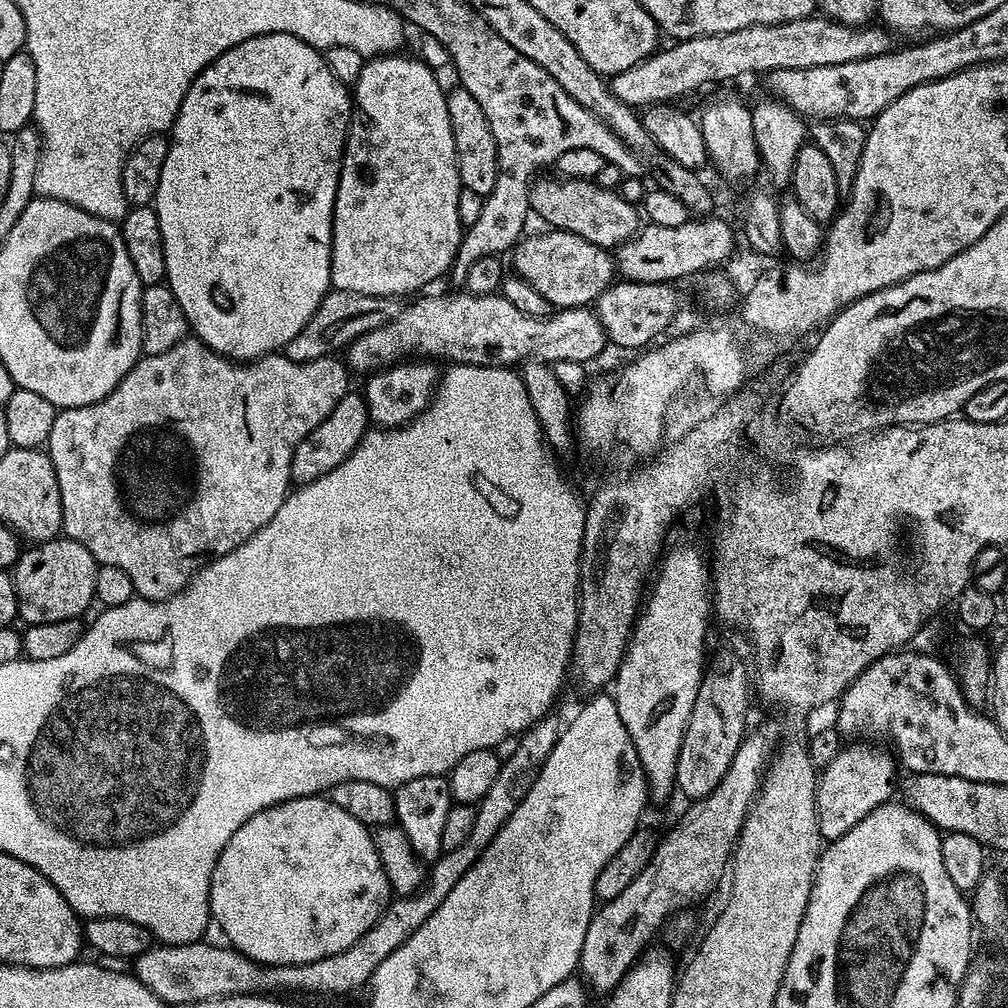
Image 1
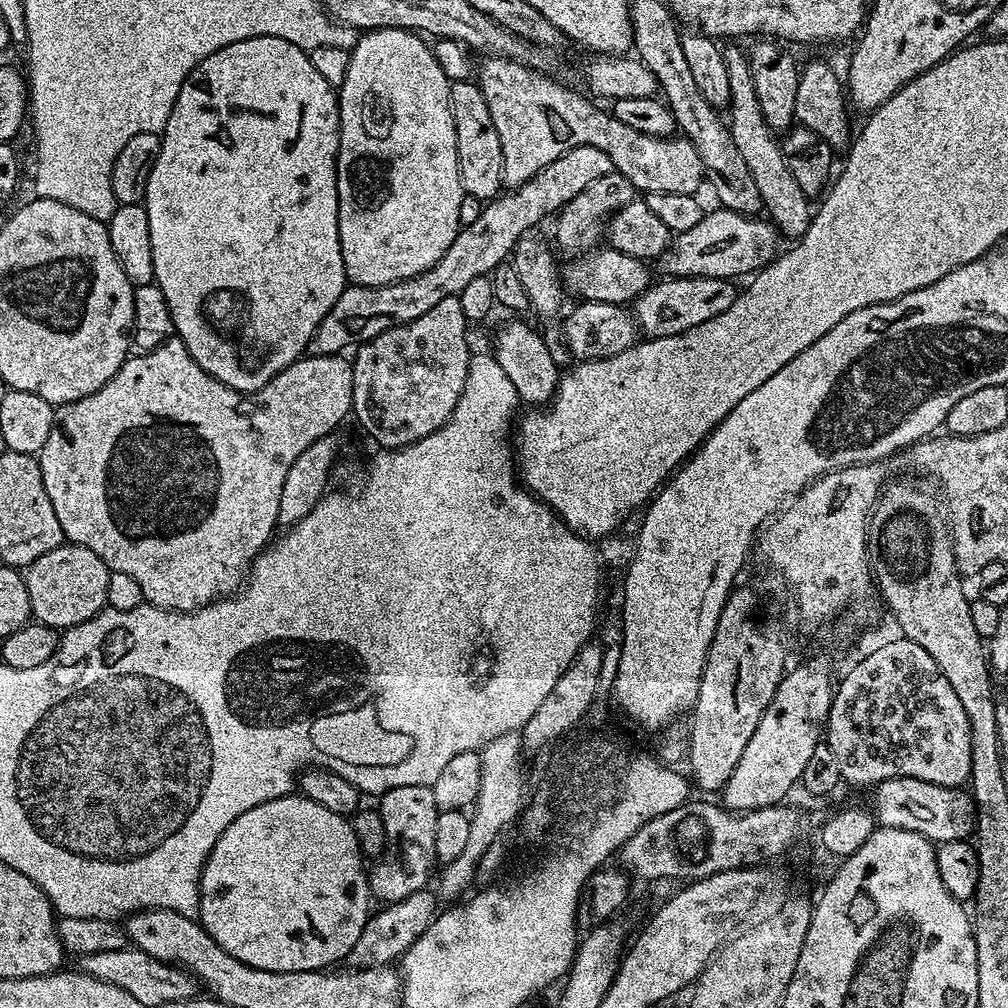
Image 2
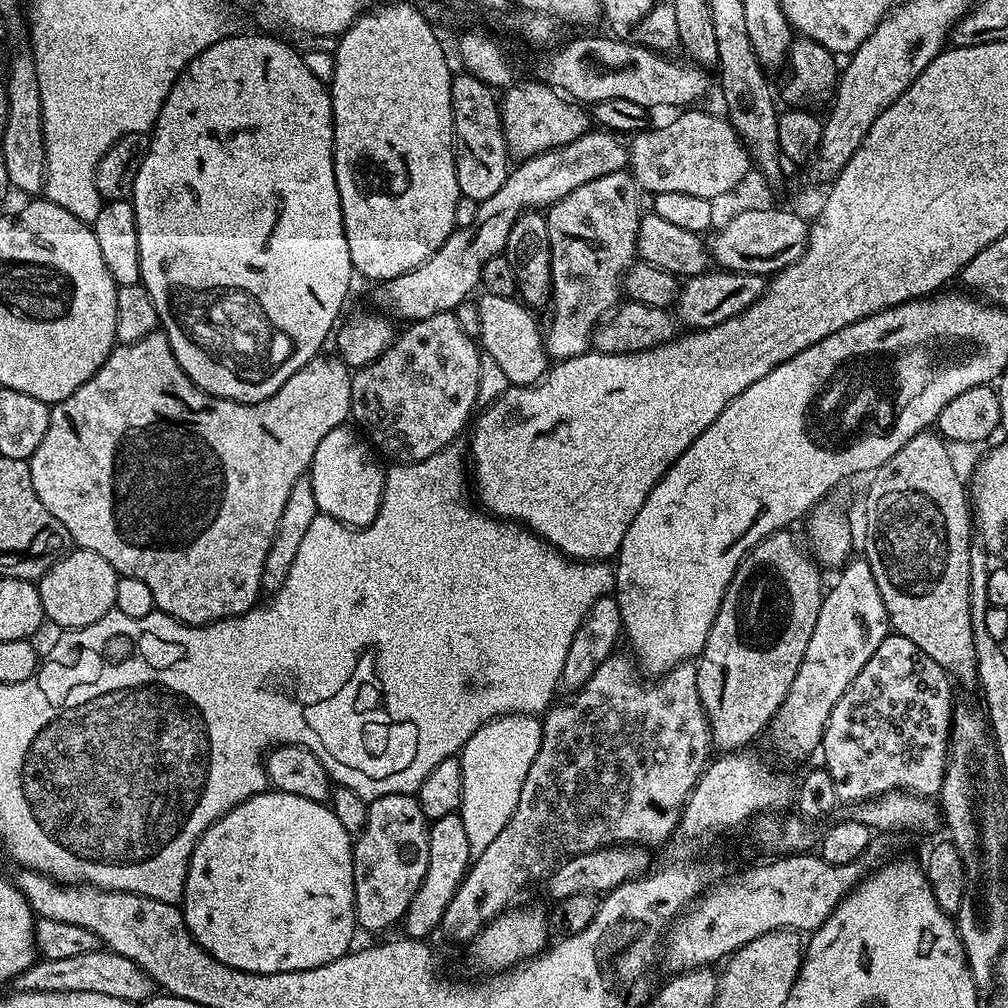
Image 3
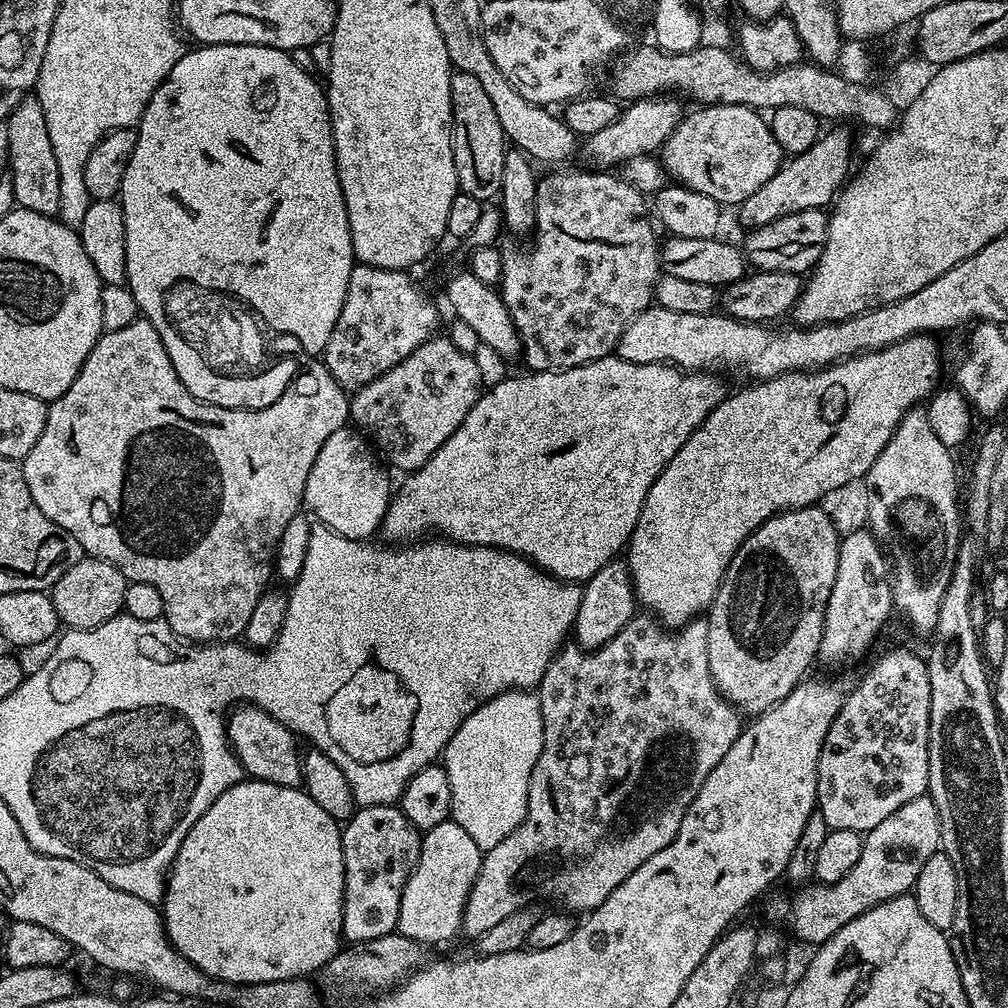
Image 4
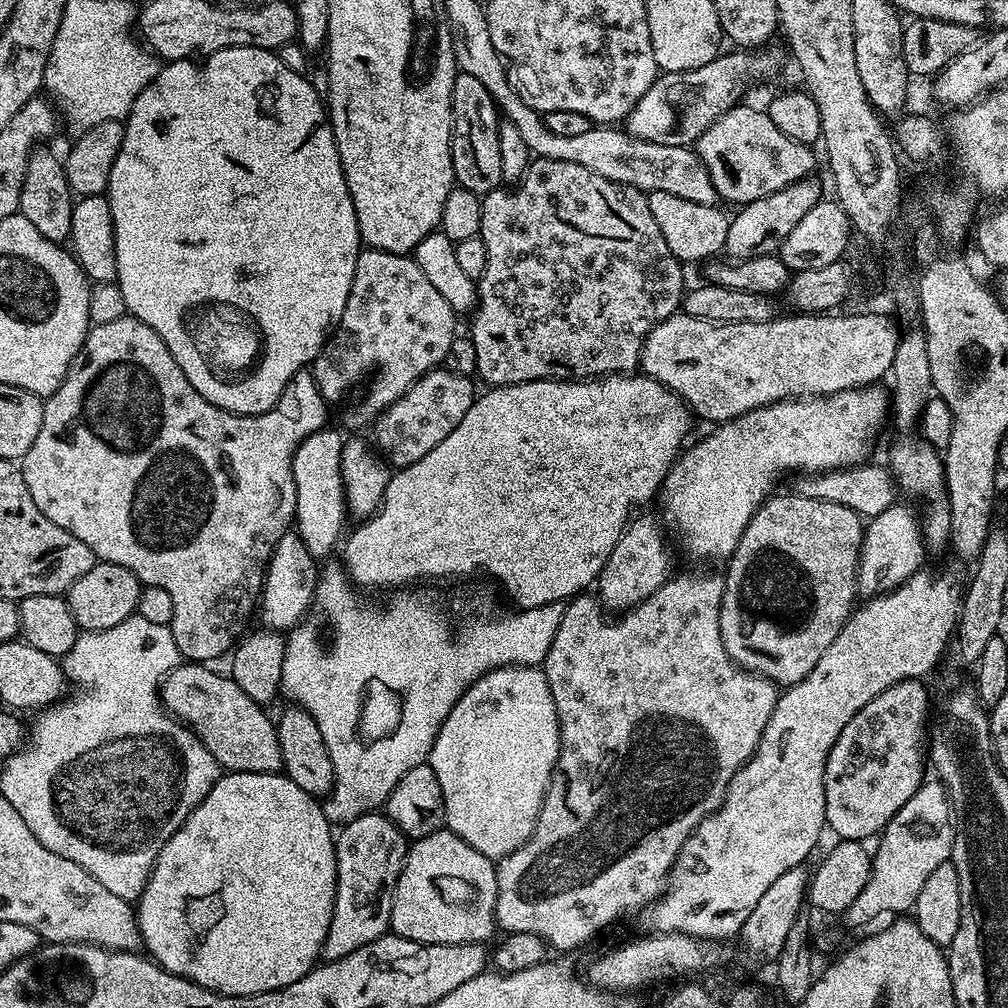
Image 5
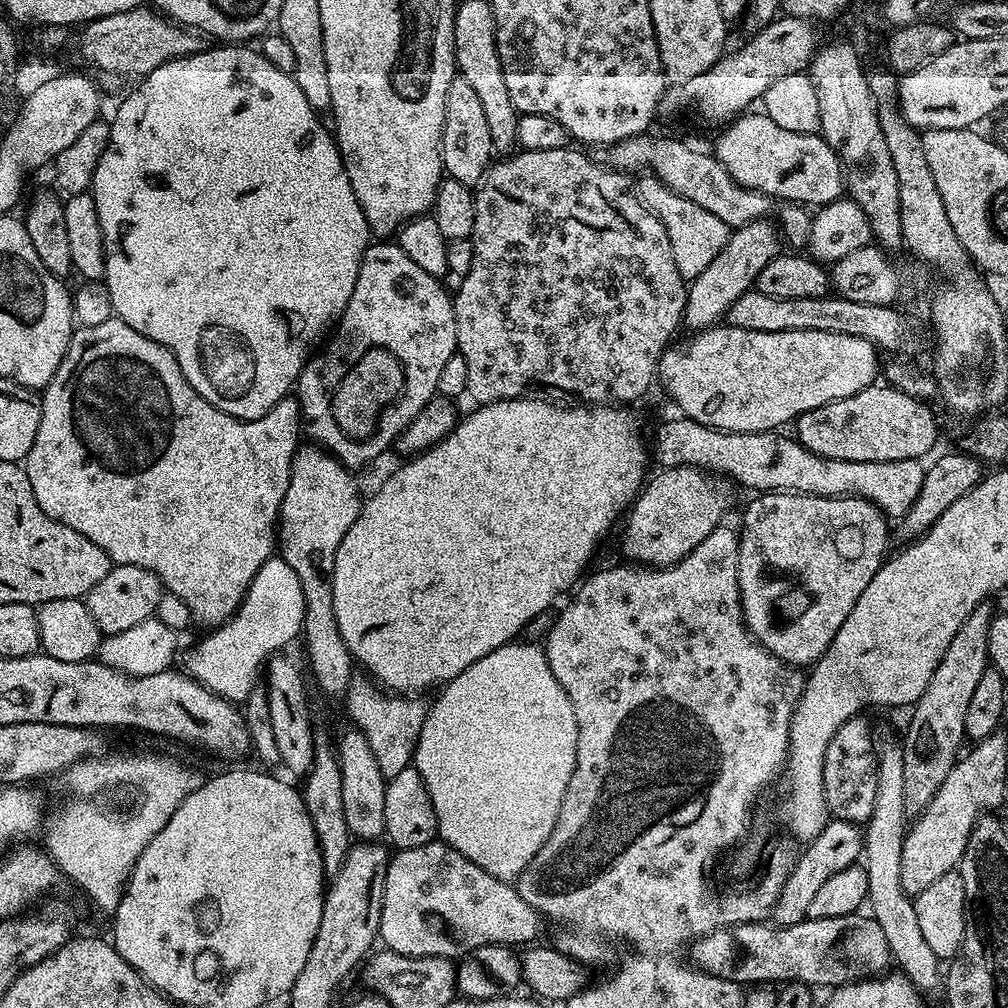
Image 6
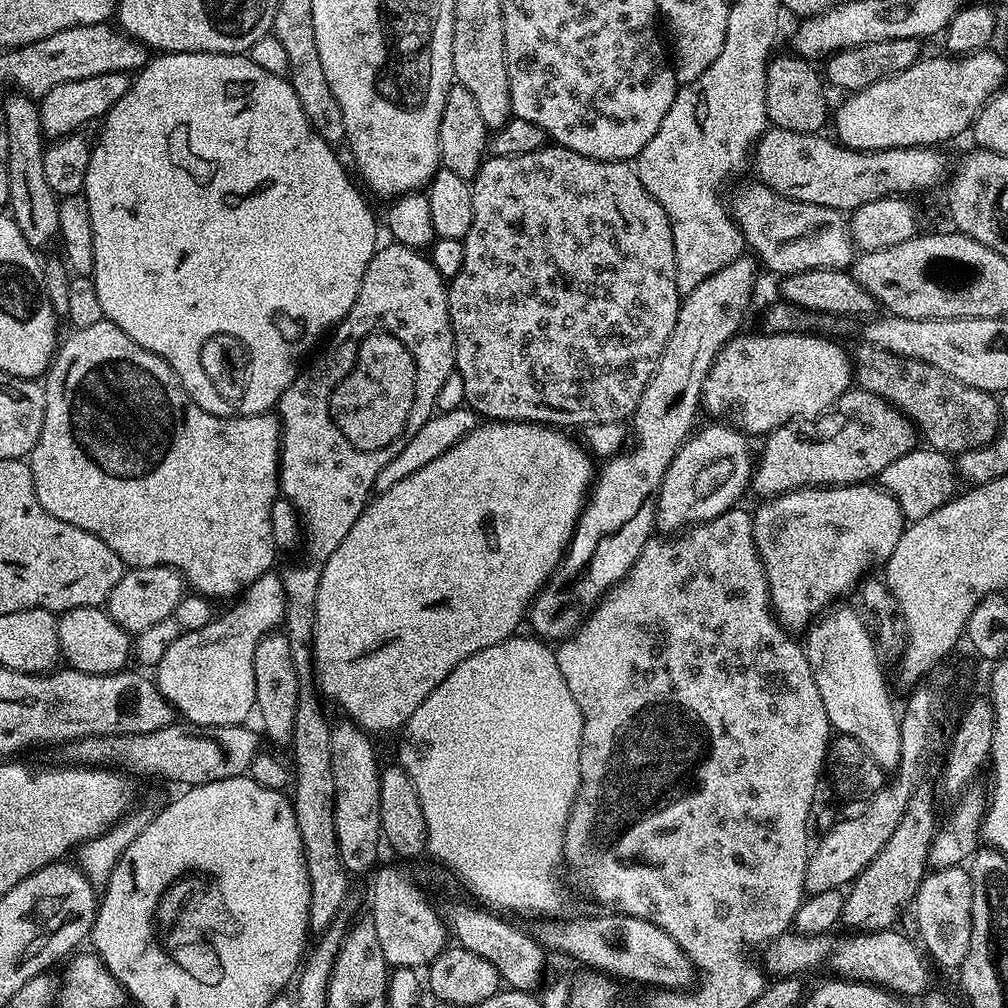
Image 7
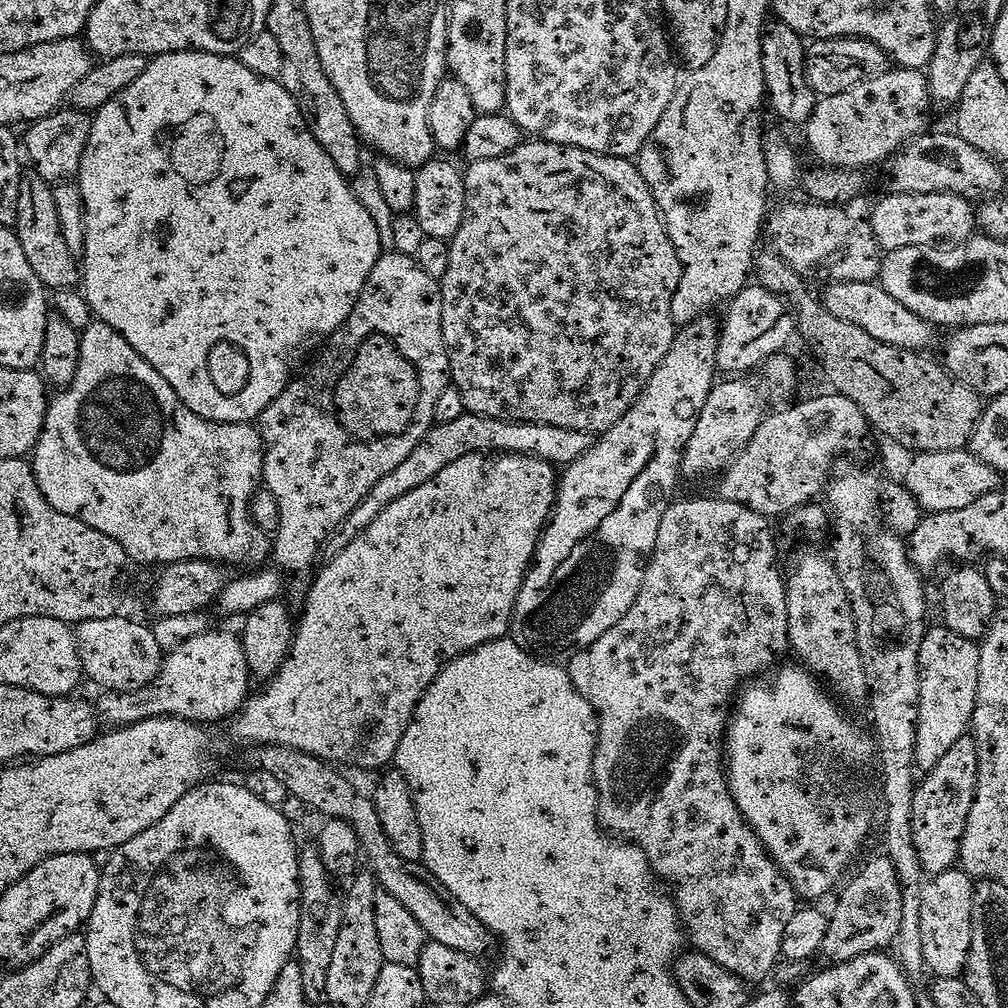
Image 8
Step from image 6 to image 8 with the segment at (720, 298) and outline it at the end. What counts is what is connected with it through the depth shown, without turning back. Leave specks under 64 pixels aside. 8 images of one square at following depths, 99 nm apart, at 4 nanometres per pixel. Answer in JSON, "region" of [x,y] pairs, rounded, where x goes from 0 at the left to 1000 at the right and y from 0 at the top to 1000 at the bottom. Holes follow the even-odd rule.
{"region":[[[706,312],[693,313],[686,317],[684,321],[678,322],[667,334],[665,347],[661,347],[657,359],[653,359],[649,371],[645,371],[641,383],[635,388],[633,395],[625,403],[625,407],[621,407],[621,411],[609,423],[594,430],[593,436],[584,442],[581,450],[577,450],[568,460],[564,460],[559,465],[552,482],[552,499],[548,501],[548,511],[545,512],[543,520],[540,521],[535,538],[532,539],[528,559],[520,566],[520,576],[514,585],[512,596],[508,602],[506,634],[515,643],[520,643],[528,650],[537,653],[556,653],[552,651],[560,653],[566,648],[576,647],[581,641],[593,637],[593,633],[597,633],[597,629],[601,629],[601,625],[605,625],[605,621],[609,621],[609,617],[613,617],[613,613],[617,613],[617,609],[621,609],[621,605],[625,605],[625,601],[629,601],[629,593],[637,581],[639,563],[643,561],[643,555],[647,553],[647,547],[651,541],[655,519],[665,506],[665,501],[669,496],[667,487],[671,484],[671,476],[673,477],[673,465],[679,443],[681,438],[685,438],[685,431],[688,431],[688,419],[692,419],[692,410],[695,409],[696,402],[700,399],[700,391],[704,391],[707,380],[712,373],[710,348],[712,347],[713,334],[714,322],[711,314],[706,314]]]}

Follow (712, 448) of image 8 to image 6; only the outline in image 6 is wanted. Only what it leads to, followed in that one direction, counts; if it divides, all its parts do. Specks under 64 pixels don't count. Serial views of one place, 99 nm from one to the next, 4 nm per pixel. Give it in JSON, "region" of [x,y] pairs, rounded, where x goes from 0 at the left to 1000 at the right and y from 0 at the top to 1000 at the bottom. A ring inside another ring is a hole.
{"region":[[[678,462],[660,464],[652,469],[636,484],[618,517],[619,533],[615,536],[618,555],[635,562],[662,562],[681,554],[696,534],[715,523],[717,516],[714,515],[726,500],[727,481],[717,471]]]}

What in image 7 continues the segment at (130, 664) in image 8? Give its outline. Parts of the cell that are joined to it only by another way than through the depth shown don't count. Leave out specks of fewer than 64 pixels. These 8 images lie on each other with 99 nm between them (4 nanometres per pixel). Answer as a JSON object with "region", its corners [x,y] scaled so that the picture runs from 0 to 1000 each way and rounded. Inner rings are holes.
{"region":[[[102,602],[70,603],[67,607],[59,608],[56,620],[60,649],[66,662],[85,669],[109,669],[128,662],[127,651],[129,655],[133,647],[132,632],[117,617],[113,617]]]}

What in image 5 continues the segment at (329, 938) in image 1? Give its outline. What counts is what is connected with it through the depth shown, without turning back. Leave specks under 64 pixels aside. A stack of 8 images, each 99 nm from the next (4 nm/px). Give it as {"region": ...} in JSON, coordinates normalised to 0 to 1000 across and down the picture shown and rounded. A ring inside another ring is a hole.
{"region":[[[226,766],[219,769],[214,778],[208,784],[208,788],[204,788],[204,792],[200,792],[200,796],[193,802],[185,812],[185,815],[181,815],[181,819],[174,827],[165,835],[165,839],[161,839],[161,843],[157,847],[157,851],[151,860],[151,866],[147,868],[147,874],[143,880],[143,886],[140,887],[137,896],[134,898],[135,917],[139,921],[139,932],[142,939],[145,941],[146,947],[154,952],[160,960],[164,960],[169,966],[177,966],[186,972],[191,972],[196,978],[204,978],[208,982],[212,982],[216,986],[228,986],[229,988],[247,988],[248,986],[260,986],[268,982],[276,982],[288,978],[288,974],[296,974],[296,970],[300,970],[308,961],[314,959],[315,953],[318,951],[321,943],[321,936],[323,935],[323,923],[327,923],[327,911],[331,907],[331,895],[333,894],[333,835],[331,832],[330,818],[325,816],[323,808],[319,801],[318,795],[314,791],[304,788],[304,784],[300,784],[300,780],[292,780],[292,776],[284,769],[272,766]]]}

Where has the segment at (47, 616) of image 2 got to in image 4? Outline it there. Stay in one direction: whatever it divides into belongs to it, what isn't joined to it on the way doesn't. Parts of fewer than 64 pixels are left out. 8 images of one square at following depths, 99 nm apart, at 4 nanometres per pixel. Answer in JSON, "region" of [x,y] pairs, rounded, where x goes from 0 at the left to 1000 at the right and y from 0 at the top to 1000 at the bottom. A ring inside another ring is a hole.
{"region":[[[84,554],[77,557],[50,585],[54,605],[64,624],[96,623],[109,613],[120,610],[128,576],[109,558]]]}

